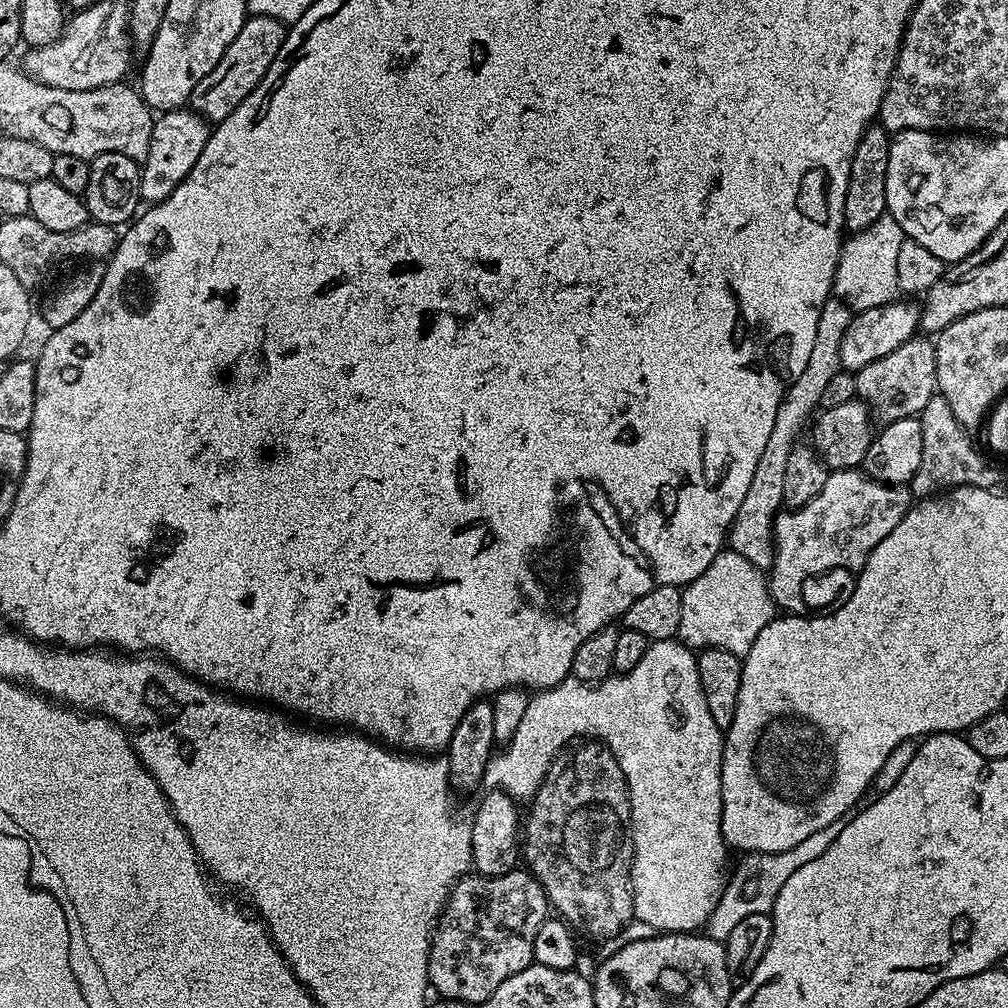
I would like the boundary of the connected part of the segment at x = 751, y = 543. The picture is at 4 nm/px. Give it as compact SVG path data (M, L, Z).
M835 296L828 298L822 306L819 314L818 333L806 369L799 375L787 391L784 392L783 400L779 403L777 417L774 418L774 427L770 432L769 441L766 442L762 455L758 458L757 469L754 470L753 481L750 489L746 490L746 496L742 500L734 522L728 531L729 549L744 556L758 569L771 569L775 541L772 528L775 524L776 514L783 507L784 495L782 494L783 479L786 474L787 459L793 452L793 446L797 444L804 422L813 415L812 410L823 401L826 386L834 374L841 371L840 352L842 334L846 332L853 312L847 304Z

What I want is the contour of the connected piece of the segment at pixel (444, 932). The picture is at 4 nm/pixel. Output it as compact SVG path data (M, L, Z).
M514 870L501 876L463 876L453 886L432 933L428 959L428 983L431 991L445 1000L461 1000L469 1006L479 1006L486 998L490 998L490 994L494 994L494 990L498 990L498 986L502 986L502 982L506 982L506 978L533 964L534 938L537 937L542 922L549 919L549 916L550 905L544 887L527 870Z

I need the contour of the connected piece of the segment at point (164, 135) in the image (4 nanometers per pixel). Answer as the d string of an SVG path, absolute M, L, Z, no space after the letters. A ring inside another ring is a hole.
M188 106L161 112L153 119L150 154L146 154L140 170L140 198L145 205L157 204L174 194L186 174L194 170L194 162L198 162L198 154L202 154L202 146L206 146L209 131L209 121Z

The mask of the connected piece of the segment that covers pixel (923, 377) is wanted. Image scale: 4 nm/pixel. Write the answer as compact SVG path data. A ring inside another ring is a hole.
M913 338L902 342L898 350L890 350L883 358L862 366L855 372L856 394L859 399L874 410L874 420L883 426L911 416L919 417L920 411L937 395L936 346L931 339ZM924 339L924 340L920 340Z

